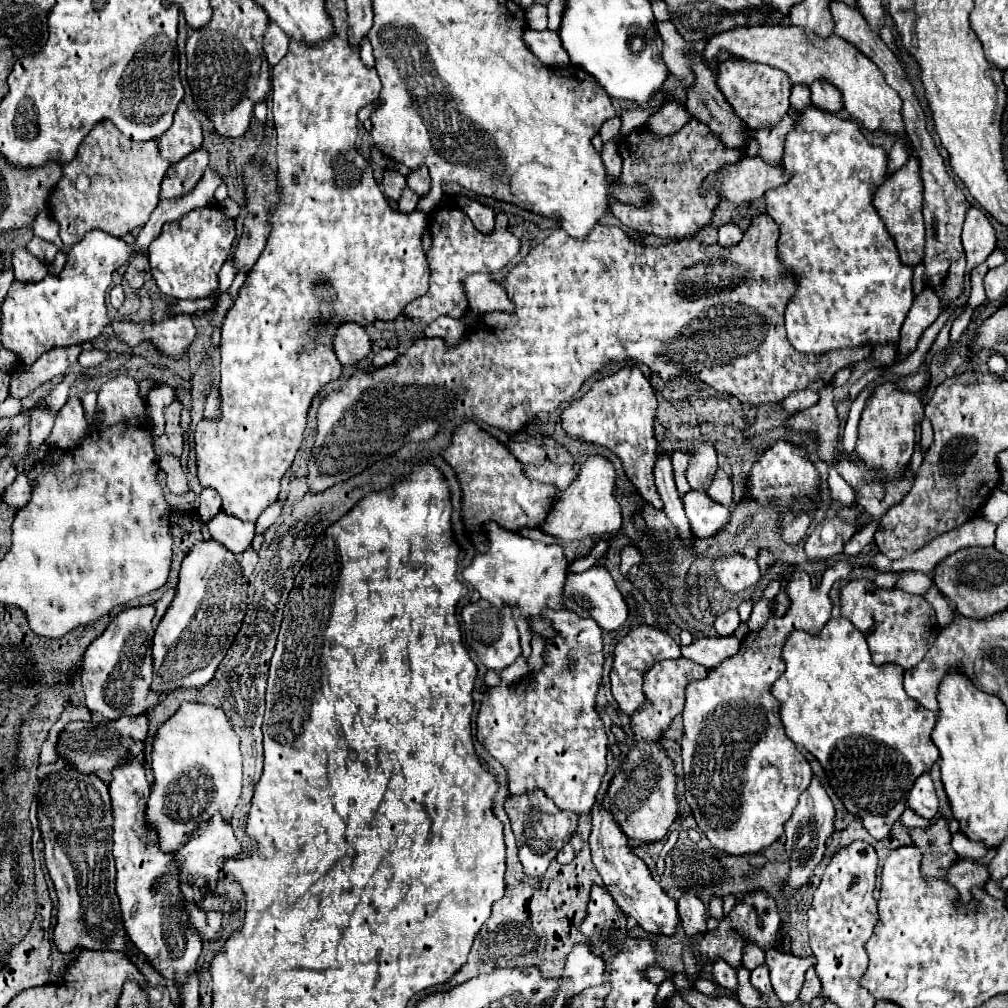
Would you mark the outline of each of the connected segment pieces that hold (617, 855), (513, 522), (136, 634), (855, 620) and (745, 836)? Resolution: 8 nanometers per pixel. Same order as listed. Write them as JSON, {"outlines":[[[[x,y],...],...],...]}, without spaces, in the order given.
{"outlines":[[[[595,802],[591,808],[589,846],[591,846],[591,860],[595,864],[595,870],[601,874],[617,906],[627,916],[635,918],[637,924],[647,932],[673,934],[675,924],[679,922],[677,902],[671,900],[663,892],[663,888],[653,880],[647,864],[633,852],[633,846],[629,844],[627,836],[623,836],[619,824],[615,824],[615,818],[611,818],[611,810],[607,810],[601,802]]],[[[475,422],[459,426],[453,434],[451,446],[443,452],[443,458],[455,468],[463,488],[463,520],[479,552],[487,552],[487,522],[497,522],[507,530],[541,528],[551,504],[555,504],[555,484],[531,482],[525,476],[523,464],[489,432],[481,430]]],[[[153,606],[123,610],[109,622],[107,630],[85,650],[81,686],[85,692],[85,704],[91,714],[99,714],[107,720],[117,720],[119,716],[145,714],[149,708],[157,706],[159,694],[149,692],[153,616]]],[[[853,580],[841,588],[841,616],[847,618],[855,628],[859,628],[865,634],[873,664],[877,664],[877,666],[891,662],[891,664],[899,664],[901,668],[907,670],[907,668],[911,668],[923,660],[923,656],[927,654],[927,650],[931,648],[931,644],[937,638],[935,612],[931,610],[931,606],[921,596],[907,594],[899,588],[883,590],[883,588],[877,588],[871,580]]],[[[801,570],[793,572],[793,576],[791,576],[789,582],[787,582],[787,588],[783,590],[783,592],[787,594],[787,598],[789,598],[789,608],[787,608],[787,612],[785,612],[783,616],[771,614],[771,618],[767,620],[767,624],[765,624],[761,630],[749,632],[749,634],[741,640],[741,648],[739,648],[737,654],[725,658],[719,666],[707,670],[707,676],[705,676],[703,680],[693,680],[693,682],[687,684],[687,688],[685,688],[687,700],[685,700],[685,708],[683,708],[683,742],[681,742],[685,800],[687,800],[687,804],[691,806],[693,816],[695,816],[697,826],[701,828],[701,832],[709,838],[709,842],[711,842],[715,848],[719,848],[719,850],[723,850],[723,852],[729,852],[729,854],[757,854],[757,852],[761,852],[763,848],[771,846],[771,844],[783,834],[783,824],[791,818],[791,814],[793,814],[793,810],[795,810],[795,806],[797,806],[797,800],[799,800],[801,792],[809,786],[809,780],[811,780],[811,776],[813,776],[811,766],[809,766],[807,758],[797,750],[797,746],[785,736],[783,724],[781,724],[781,720],[779,720],[779,702],[769,694],[769,688],[771,688],[771,684],[783,674],[783,668],[785,668],[785,666],[783,666],[783,662],[781,662],[781,646],[783,646],[787,634],[793,632],[793,630],[805,630],[805,632],[815,634],[815,632],[819,632],[821,626],[831,618],[829,588],[831,588],[831,584],[827,584],[827,580],[823,580],[815,590],[811,590],[811,582],[809,582],[807,572],[801,572]]]]}

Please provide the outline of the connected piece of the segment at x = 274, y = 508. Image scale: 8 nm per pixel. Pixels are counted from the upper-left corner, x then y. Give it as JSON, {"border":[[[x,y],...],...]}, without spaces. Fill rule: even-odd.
{"border":[[[277,502],[277,504],[271,504],[261,516],[259,516],[259,520],[257,520],[257,526],[255,526],[255,534],[261,534],[263,530],[267,530],[275,520],[277,520],[277,516],[281,514],[281,502]]]}

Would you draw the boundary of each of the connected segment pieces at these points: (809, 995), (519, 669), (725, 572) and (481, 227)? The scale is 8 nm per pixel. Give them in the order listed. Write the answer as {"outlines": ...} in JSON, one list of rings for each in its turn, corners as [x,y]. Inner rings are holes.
{"outlines":[[[[809,968],[807,974],[805,974],[805,984],[803,984],[803,988],[801,988],[799,1000],[801,1000],[801,1002],[811,1002],[811,1000],[813,1000],[815,996],[819,996],[819,994],[821,994],[821,982],[819,982],[815,970]]],[[[520,656],[513,664],[500,673],[501,679],[511,684],[519,682],[519,680],[522,680],[528,675],[528,663],[523,656]]],[[[717,554],[713,558],[713,572],[719,584],[735,594],[755,586],[761,578],[757,560],[749,560],[743,554]]],[[[469,200],[469,204],[465,204],[463,208],[465,208],[465,212],[469,214],[471,222],[475,224],[475,228],[479,232],[489,234],[493,230],[493,226],[495,226],[495,212],[491,208],[487,208],[487,206],[479,204],[479,202],[473,202],[473,200]]]]}

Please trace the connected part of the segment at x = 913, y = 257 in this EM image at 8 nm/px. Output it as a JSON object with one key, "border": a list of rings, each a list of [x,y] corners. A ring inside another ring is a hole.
{"border":[[[911,156],[903,168],[893,172],[889,176],[889,180],[883,186],[879,186],[879,190],[875,192],[873,204],[875,204],[877,212],[879,212],[879,216],[883,218],[887,230],[895,238],[901,260],[905,264],[915,266],[923,258],[923,248],[925,248],[925,226],[923,226],[923,216],[921,216],[923,180],[921,180],[917,156]]]}

